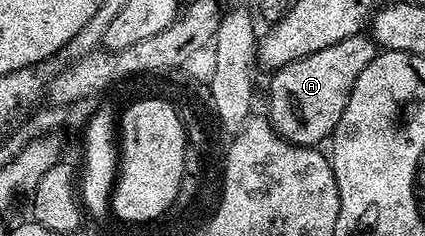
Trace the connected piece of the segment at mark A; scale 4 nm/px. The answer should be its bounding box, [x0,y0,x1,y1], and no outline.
[265,34,376,148]

